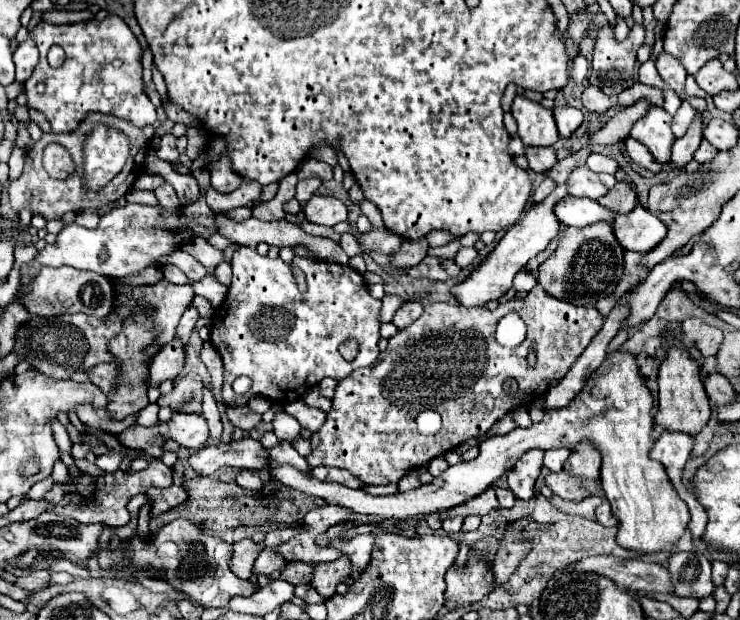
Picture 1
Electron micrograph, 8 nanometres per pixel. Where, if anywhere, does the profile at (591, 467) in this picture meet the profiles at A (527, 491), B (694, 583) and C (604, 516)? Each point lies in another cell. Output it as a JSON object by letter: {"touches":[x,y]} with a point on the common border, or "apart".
{"A":"apart","B":"apart","C":"apart"}

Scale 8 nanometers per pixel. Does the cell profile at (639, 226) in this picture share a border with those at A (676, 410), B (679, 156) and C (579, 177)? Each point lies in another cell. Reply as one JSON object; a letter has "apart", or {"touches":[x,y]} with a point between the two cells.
{"A":"apart","B":"apart","C":"apart"}

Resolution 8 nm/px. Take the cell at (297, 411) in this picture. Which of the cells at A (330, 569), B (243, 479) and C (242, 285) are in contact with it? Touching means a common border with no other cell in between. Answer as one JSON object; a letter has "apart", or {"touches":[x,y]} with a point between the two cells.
{"A":"apart","B":"apart","C":{"touches":[293,400]}}

